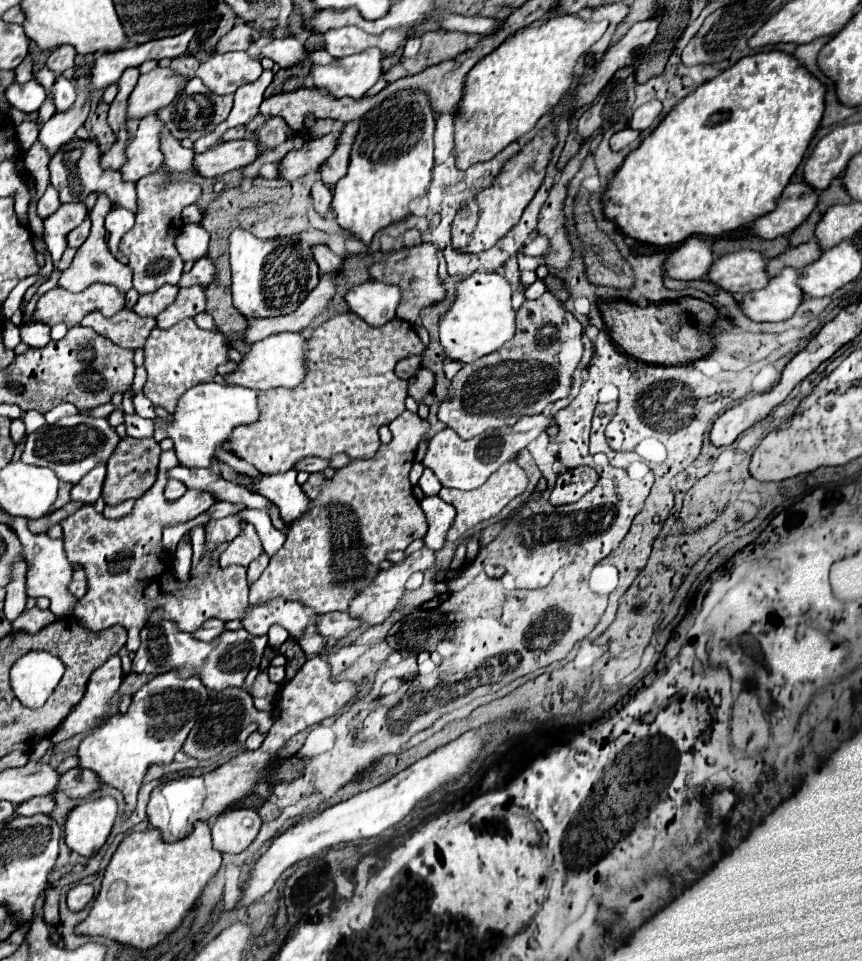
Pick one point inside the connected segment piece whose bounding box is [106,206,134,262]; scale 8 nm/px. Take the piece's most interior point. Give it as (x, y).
(118, 222)

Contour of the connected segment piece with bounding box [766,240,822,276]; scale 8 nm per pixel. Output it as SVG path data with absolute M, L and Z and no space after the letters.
M814 240L806 242L806 244L800 244L796 248L788 248L786 252L782 252L780 256L772 258L768 264L766 264L766 272L768 276L776 276L782 268L806 268L808 264L812 264L816 258L820 258L820 248L816 246Z

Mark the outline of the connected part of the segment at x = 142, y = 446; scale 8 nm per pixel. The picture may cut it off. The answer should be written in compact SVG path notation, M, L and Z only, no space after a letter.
M122 438L120 444L116 446L116 452L112 454L112 460L108 460L108 472L106 472L106 480L104 480L104 488L102 488L104 502L110 506L116 506L130 498L136 500L148 488L152 488L152 484L156 482L156 474L158 474L160 452L162 450L154 438L142 438L142 440Z

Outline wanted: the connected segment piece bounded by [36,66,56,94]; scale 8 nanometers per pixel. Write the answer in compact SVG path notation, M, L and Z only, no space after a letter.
M44 66L42 70L38 70L36 80L38 80L38 82L48 90L48 94L50 94L50 88L52 88L52 84L54 84L54 80L56 80L56 74Z

